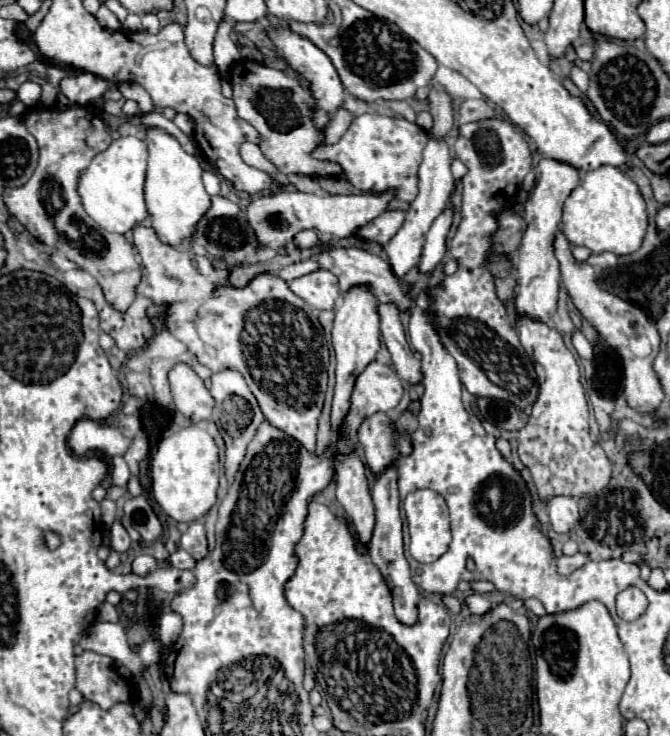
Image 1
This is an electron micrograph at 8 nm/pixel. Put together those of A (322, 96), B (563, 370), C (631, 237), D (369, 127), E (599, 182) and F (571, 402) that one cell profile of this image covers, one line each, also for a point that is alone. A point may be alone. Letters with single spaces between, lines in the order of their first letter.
A
B F
C E
D

